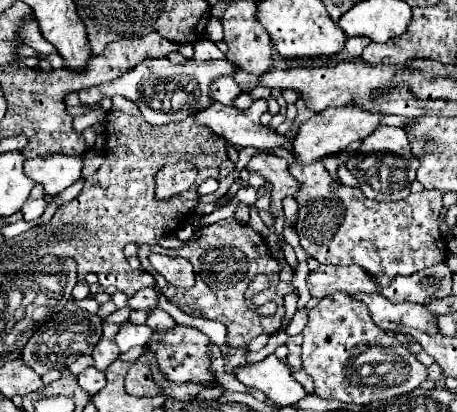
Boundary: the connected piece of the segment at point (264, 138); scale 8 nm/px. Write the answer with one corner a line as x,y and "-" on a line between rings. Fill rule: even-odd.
254,100
254,104
248,110
238,110
238,108
230,108
230,106
224,106
220,102
214,102
212,106
208,106
206,110
200,110
196,114
196,122
210,126
210,130
214,134
222,136
224,140
230,140
236,146
252,146
256,150
270,150
270,148
282,146
292,154
292,136
280,134
272,126
264,126
260,122
260,116
262,116
262,106
260,104
262,104
262,100

